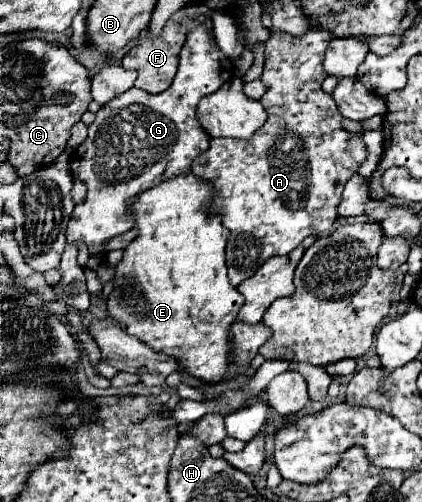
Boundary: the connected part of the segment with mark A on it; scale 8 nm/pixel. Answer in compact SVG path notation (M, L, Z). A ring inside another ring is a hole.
M310 28L310 32L300 38L286 36L284 32L272 32L266 42L264 72L260 76L266 86L266 92L260 98L260 104L268 112L266 124L248 140L210 140L210 148L192 162L192 172L202 180L208 180L216 190L210 212L220 214L222 222L226 222L226 228L230 230L228 278L234 288L242 280L254 276L268 258L292 252L312 232L330 230L338 220L336 206L340 204L342 190L358 170L358 164L366 158L366 146L360 134L350 134L340 126L342 114L338 112L334 98L320 88L322 80L328 76L322 62L330 36L332 34L328 30L316 28Z

